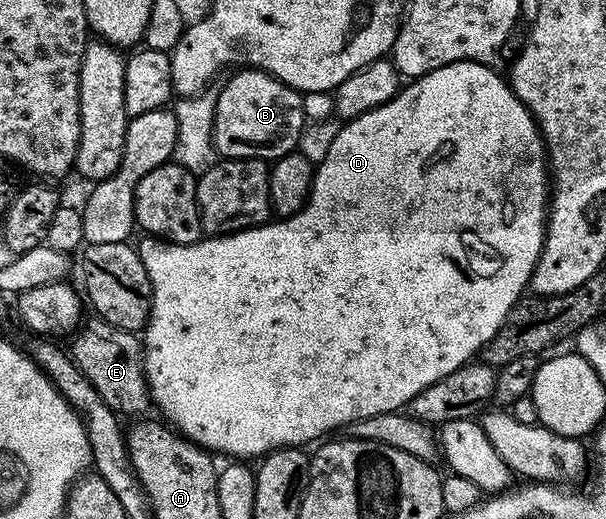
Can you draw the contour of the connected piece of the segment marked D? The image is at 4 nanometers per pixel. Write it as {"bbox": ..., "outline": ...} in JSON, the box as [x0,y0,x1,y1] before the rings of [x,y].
{"bbox":[136,60,551,458],"outline":[[[467,60],[467,61],[464,61],[464,64],[463,64],[463,69],[464,69],[464,68],[465,68],[465,76],[453,76],[453,72],[455,72],[455,68],[454,68],[454,65],[451,65],[451,64],[448,64],[448,65],[447,65],[447,66],[443,66],[443,67],[442,67],[442,68],[440,68],[440,69],[439,69],[439,70],[431,70],[431,71],[430,71],[430,72],[429,72],[429,73],[427,73],[427,74],[426,74],[426,76],[419,76],[419,77],[416,77],[416,79],[414,79],[414,80],[413,80],[413,81],[412,81],[412,82],[409,82],[409,83],[406,83],[406,84],[405,84],[405,85],[404,85],[404,87],[402,87],[402,88],[401,88],[401,89],[400,89],[400,92],[398,92],[398,93],[397,93],[397,95],[395,95],[395,96],[393,96],[393,97],[391,97],[391,99],[390,99],[390,100],[389,100],[389,101],[387,101],[387,103],[386,103],[386,104],[383,104],[383,105],[379,105],[379,106],[378,106],[378,107],[377,107],[377,108],[373,108],[373,109],[367,109],[367,110],[365,110],[365,111],[363,111],[363,112],[361,112],[361,113],[359,113],[359,115],[358,115],[358,116],[356,116],[356,117],[354,117],[354,118],[353,118],[353,119],[346,119],[346,120],[345,120],[345,121],[344,121],[344,123],[342,123],[342,124],[341,124],[341,125],[343,125],[343,126],[342,126],[342,128],[341,128],[341,129],[339,129],[339,130],[338,130],[338,132],[337,132],[337,133],[335,133],[335,134],[334,134],[334,136],[333,136],[333,141],[331,141],[331,142],[330,142],[330,144],[329,144],[329,149],[327,149],[327,150],[326,150],[326,152],[325,152],[325,157],[323,157],[323,158],[322,158],[322,160],[321,160],[321,164],[320,164],[320,160],[319,160],[319,163],[318,163],[318,164],[317,164],[317,165],[316,165],[316,168],[315,168],[315,171],[314,171],[314,173],[313,173],[313,184],[312,184],[312,186],[310,186],[310,188],[309,188],[309,198],[308,198],[308,200],[306,200],[306,201],[305,201],[305,204],[304,204],[304,205],[303,205],[303,207],[302,207],[302,208],[300,208],[300,210],[299,210],[299,211],[298,211],[298,212],[297,212],[297,213],[296,213],[296,214],[294,214],[294,215],[293,215],[293,216],[286,216],[286,217],[284,217],[284,218],[277,218],[277,219],[274,219],[274,220],[273,220],[273,221],[272,221],[272,222],[266,222],[266,223],[264,223],[264,224],[259,224],[259,225],[257,225],[257,227],[255,227],[255,228],[244,228],[244,230],[242,230],[242,232],[230,232],[230,233],[228,233],[228,234],[226,234],[226,235],[224,235],[224,236],[211,236],[211,237],[208,237],[208,238],[202,238],[202,239],[199,239],[199,240],[196,240],[196,242],[195,242],[195,243],[194,243],[194,244],[172,244],[172,243],[171,243],[171,241],[169,241],[169,240],[162,240],[162,239],[160,239],[160,238],[145,238],[145,241],[143,241],[143,242],[142,242],[142,244],[140,244],[140,243],[138,243],[138,244],[137,244],[137,245],[136,245],[136,249],[137,249],[137,252],[138,252],[138,253],[139,253],[139,254],[140,254],[140,255],[141,255],[141,261],[142,261],[142,262],[143,262],[143,266],[144,266],[144,267],[145,267],[145,269],[146,269],[146,270],[147,270],[147,274],[148,274],[148,275],[149,275],[149,281],[150,281],[150,282],[151,282],[151,290],[152,290],[152,291],[153,291],[153,301],[152,301],[152,302],[151,302],[151,306],[150,306],[150,307],[149,307],[149,318],[148,318],[148,320],[146,320],[146,321],[145,321],[145,326],[144,326],[144,329],[143,329],[143,359],[144,359],[144,362],[145,362],[145,380],[146,380],[146,382],[147,382],[147,384],[148,384],[148,387],[149,387],[149,399],[150,399],[150,401],[151,401],[151,404],[152,404],[152,407],[153,407],[153,408],[154,408],[154,409],[156,409],[156,407],[157,407],[157,408],[158,408],[158,410],[159,410],[159,411],[161,411],[161,412],[162,412],[162,414],[163,414],[163,415],[165,415],[165,416],[166,416],[166,418],[165,418],[165,417],[164,417],[164,419],[165,419],[165,420],[166,420],[166,421],[168,421],[168,423],[169,423],[169,424],[170,424],[170,425],[172,425],[172,427],[173,427],[173,428],[174,428],[174,429],[176,429],[176,431],[177,431],[177,432],[178,432],[178,433],[180,433],[180,435],[182,435],[182,436],[184,436],[184,437],[185,437],[185,439],[186,439],[186,440],[190,440],[190,441],[192,441],[192,442],[193,442],[193,443],[194,443],[194,444],[197,444],[197,445],[198,445],[198,447],[200,447],[200,448],[203,448],[203,449],[206,449],[206,450],[208,450],[208,451],[209,451],[209,452],[210,452],[210,453],[213,453],[213,454],[218,454],[218,453],[217,453],[217,452],[222,452],[222,454],[223,454],[223,455],[225,455],[225,456],[229,456],[229,457],[225,457],[225,458],[249,458],[249,457],[245,457],[245,456],[254,456],[254,458],[260,458],[260,457],[262,457],[262,456],[266,456],[266,454],[268,454],[268,452],[273,452],[273,451],[275,451],[275,450],[276,450],[276,448],[296,448],[296,447],[298,447],[298,446],[306,446],[306,445],[305,445],[305,444],[309,444],[309,443],[311,443],[311,442],[312,442],[312,440],[317,440],[317,439],[318,439],[318,440],[317,440],[317,441],[320,441],[320,440],[321,440],[321,439],[322,439],[322,438],[325,438],[325,437],[328,437],[328,436],[329,436],[329,435],[330,435],[330,434],[333,434],[333,433],[336,433],[336,432],[333,432],[333,431],[335,431],[335,430],[336,430],[336,428],[337,428],[337,431],[338,431],[338,430],[341,430],[341,429],[344,429],[344,427],[345,427],[345,425],[346,425],[346,424],[349,424],[349,423],[353,423],[353,422],[355,422],[355,421],[356,421],[356,420],[357,420],[357,419],[365,419],[365,418],[371,418],[371,416],[372,416],[372,415],[379,415],[379,414],[383,414],[383,413],[384,413],[384,412],[396,412],[396,411],[398,411],[398,410],[401,410],[401,409],[404,409],[404,408],[405,408],[405,407],[406,407],[406,405],[408,405],[408,403],[409,403],[409,401],[410,401],[410,400],[413,400],[413,399],[414,399],[414,398],[415,398],[415,394],[419,394],[419,390],[423,390],[423,389],[424,389],[424,388],[426,388],[426,387],[427,387],[427,386],[431,386],[431,385],[432,385],[432,384],[434,384],[434,383],[435,383],[435,382],[439,382],[439,378],[443,378],[443,377],[444,377],[444,376],[446,376],[446,375],[447,375],[447,374],[451,374],[451,373],[452,373],[452,372],[454,372],[454,371],[455,371],[455,369],[456,369],[456,368],[461,368],[461,367],[462,367],[462,366],[463,366],[463,365],[465,365],[465,364],[467,364],[467,363],[470,363],[470,361],[472,361],[472,360],[473,360],[473,359],[474,359],[474,357],[476,357],[476,356],[477,356],[477,355],[478,355],[478,353],[480,353],[480,351],[481,351],[481,349],[482,349],[482,348],[484,348],[484,347],[485,347],[485,344],[486,344],[486,343],[487,343],[487,342],[489,342],[489,341],[490,341],[490,340],[491,340],[491,338],[493,338],[493,337],[494,337],[494,336],[495,336],[495,334],[496,334],[496,333],[497,333],[497,331],[499,331],[499,330],[500,330],[500,329],[501,329],[501,324],[502,324],[502,322],[503,322],[503,321],[504,321],[504,320],[505,320],[505,319],[506,319],[506,318],[507,318],[507,314],[508,314],[508,313],[509,313],[509,312],[510,312],[510,311],[511,311],[511,310],[512,310],[512,308],[514,308],[514,306],[515,306],[515,305],[517,305],[517,302],[518,302],[518,300],[520,300],[520,299],[522,299],[522,296],[523,296],[523,293],[524,293],[524,292],[525,292],[525,291],[526,291],[526,289],[528,289],[528,288],[529,288],[529,279],[530,279],[530,278],[531,278],[531,274],[532,274],[532,273],[533,273],[533,271],[534,271],[534,270],[535,270],[535,266],[536,266],[536,265],[537,265],[537,259],[538,259],[538,258],[539,258],[539,254],[540,254],[540,253],[541,253],[541,247],[542,247],[542,246],[543,246],[543,242],[544,242],[544,241],[545,241],[545,222],[546,222],[546,219],[547,219],[547,205],[548,205],[548,202],[549,202],[549,194],[550,194],[550,191],[551,191],[551,177],[550,177],[550,175],[549,175],[549,169],[548,169],[548,167],[547,167],[547,153],[546,153],[546,151],[545,151],[545,142],[544,142],[544,139],[543,139],[543,137],[542,137],[542,135],[541,135],[541,133],[540,133],[540,132],[538,132],[538,131],[537,131],[537,123],[536,123],[536,122],[534,122],[534,121],[533,121],[533,115],[532,115],[532,114],[531,114],[531,113],[529,113],[529,109],[528,109],[528,108],[526,108],[526,107],[525,107],[525,104],[524,104],[524,102],[522,102],[522,101],[521,101],[521,99],[519,99],[519,97],[517,97],[517,96],[516,96],[516,95],[515,95],[515,94],[514,94],[514,93],[513,93],[513,89],[512,89],[512,87],[511,87],[511,85],[510,85],[510,83],[509,83],[509,81],[508,81],[508,79],[506,79],[506,77],[505,77],[505,76],[504,76],[504,75],[502,75],[502,76],[500,76],[500,74],[499,74],[499,73],[497,73],[497,72],[493,72],[493,71],[497,71],[497,70],[494,70],[494,69],[493,69],[493,68],[492,68],[492,67],[490,67],[490,65],[487,65],[487,64],[476,64],[476,62],[475,62],[475,61],[473,61],[473,60]]]}

